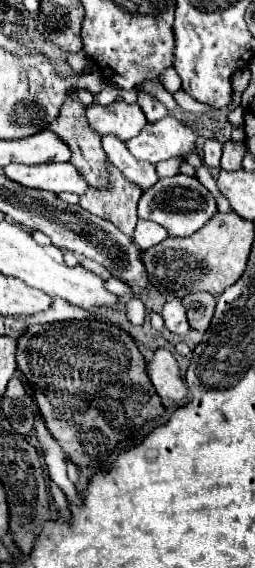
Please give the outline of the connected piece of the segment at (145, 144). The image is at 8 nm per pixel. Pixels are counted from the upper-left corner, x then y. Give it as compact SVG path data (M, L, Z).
M172 116L147 123L138 136L126 142L126 146L138 160L152 164L182 156L194 168L202 166L196 154L196 132Z

